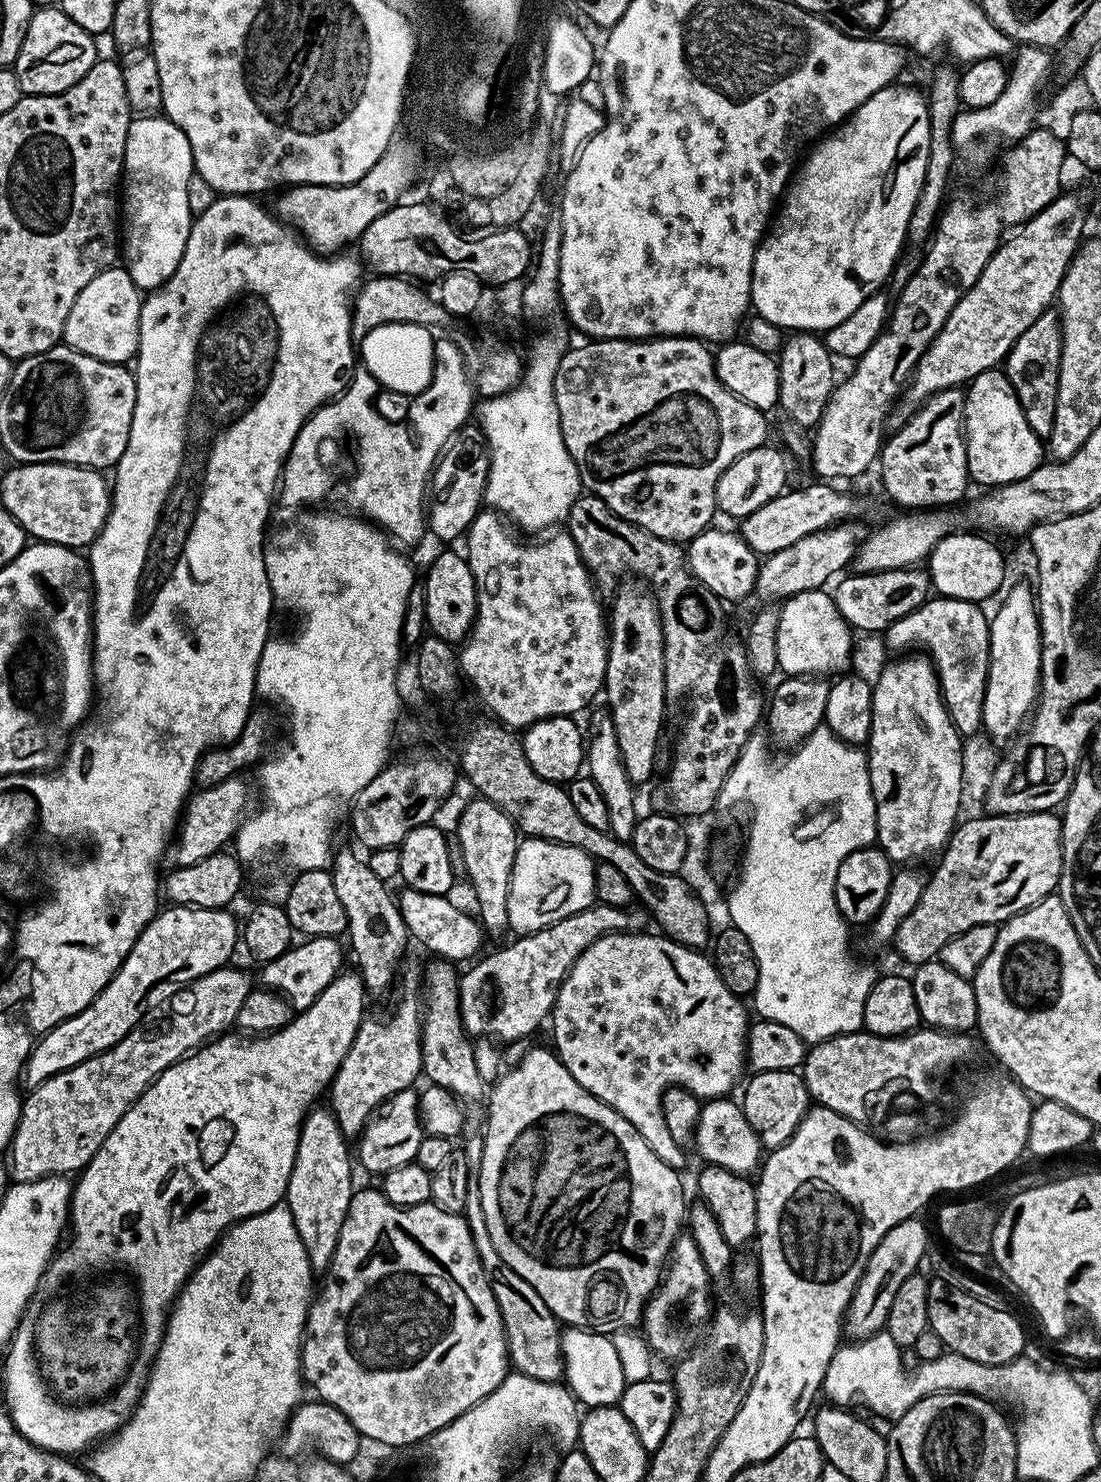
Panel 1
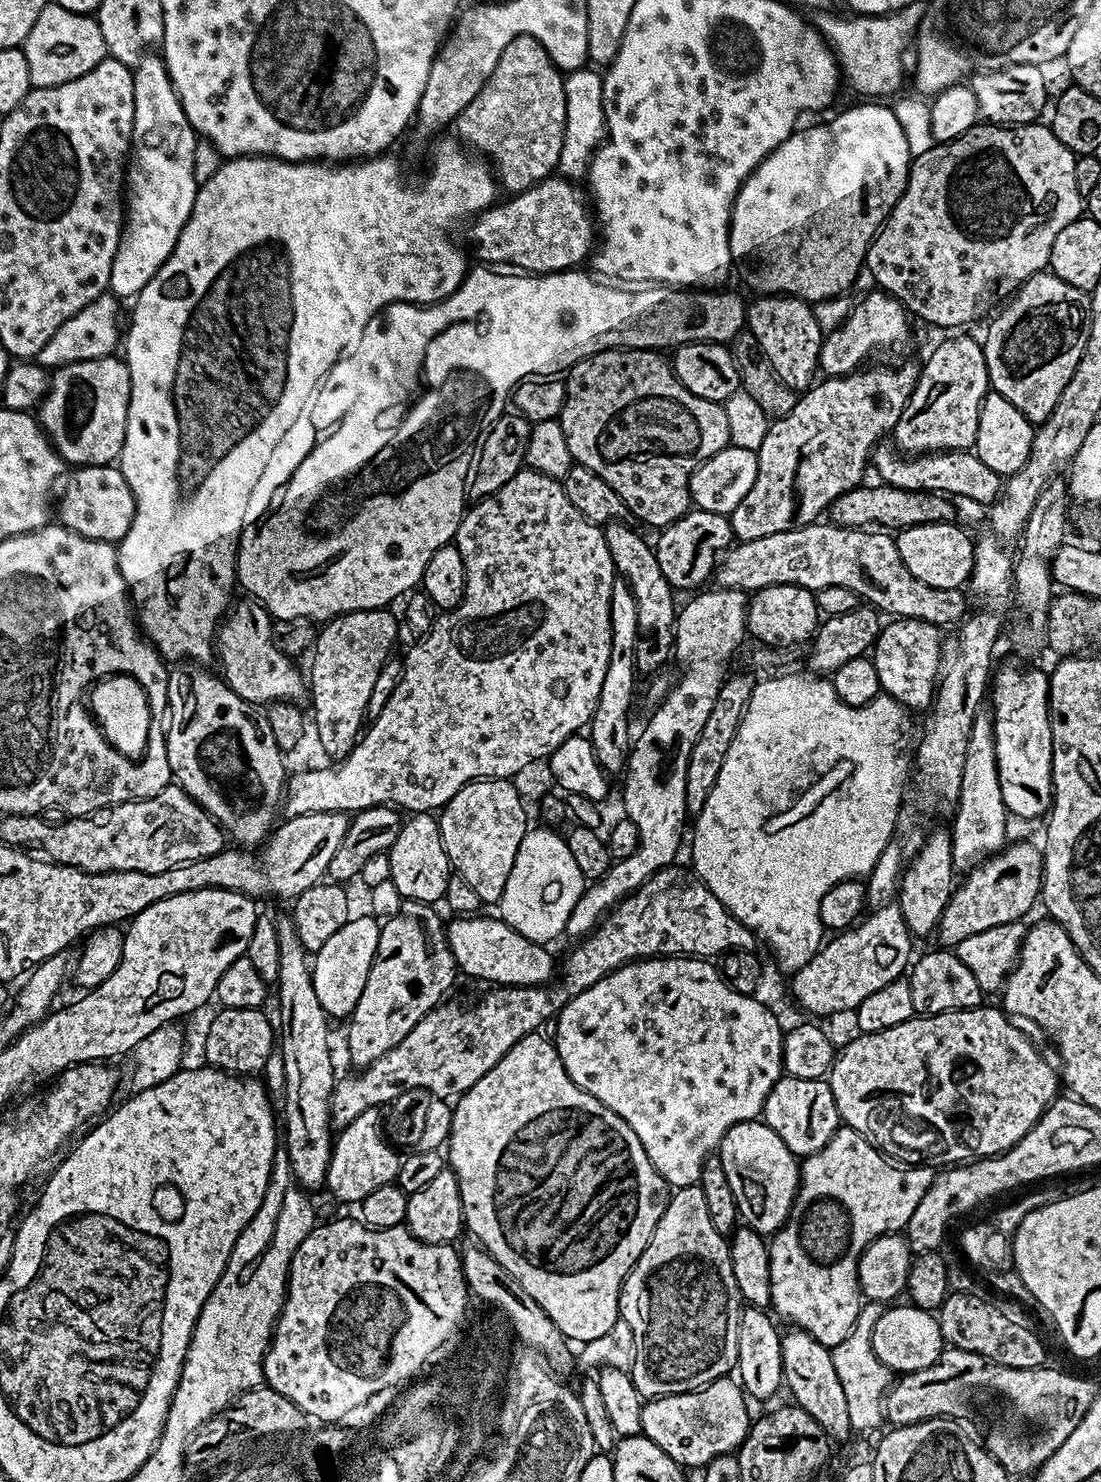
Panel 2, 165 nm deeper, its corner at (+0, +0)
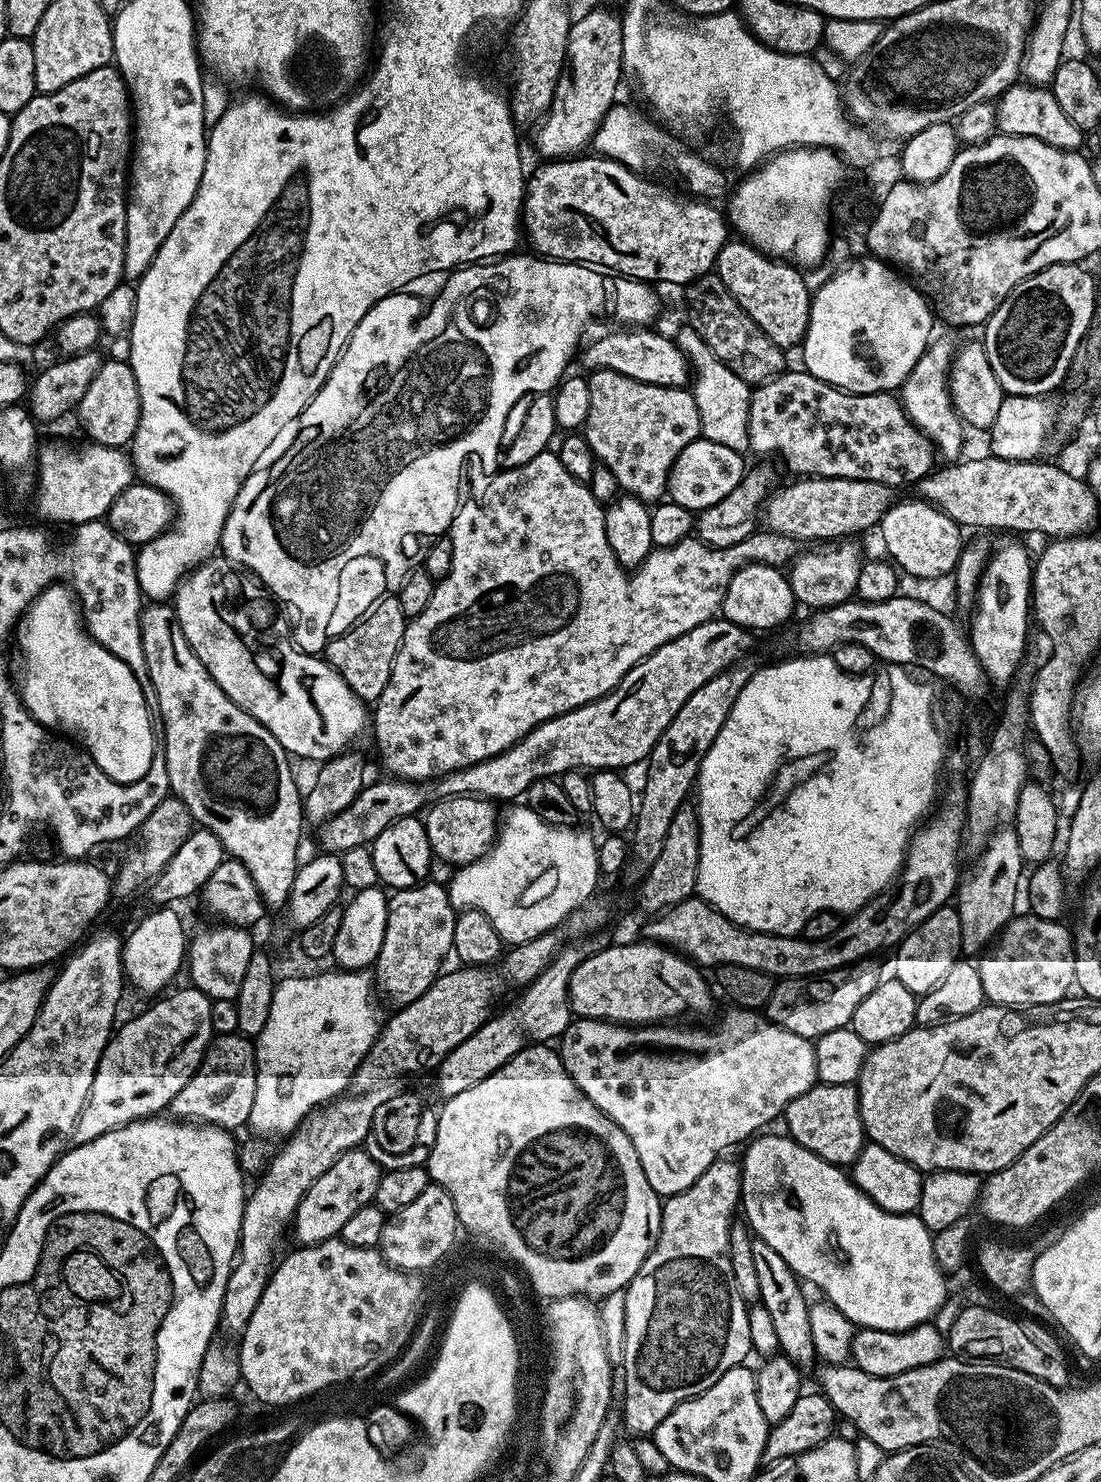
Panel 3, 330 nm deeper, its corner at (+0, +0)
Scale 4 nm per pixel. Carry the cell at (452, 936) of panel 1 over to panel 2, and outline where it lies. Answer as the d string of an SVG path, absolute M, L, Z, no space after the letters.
M484 915L460 916L447 921L448 945L456 959L457 969L476 980L489 980L492 986L534 988L547 985L558 968L557 961L552 961L551 954L547 952L549 949L526 938L504 920L491 920Z

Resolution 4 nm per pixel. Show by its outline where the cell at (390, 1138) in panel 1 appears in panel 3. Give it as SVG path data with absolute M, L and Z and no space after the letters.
M363 1147L351 1148L318 1182L306 1190L302 1202L296 1207L294 1228L296 1226L296 1244L317 1244L323 1240L339 1237L342 1226L346 1226L348 1219L362 1206L373 1203L376 1199L378 1182L380 1181L381 1166Z

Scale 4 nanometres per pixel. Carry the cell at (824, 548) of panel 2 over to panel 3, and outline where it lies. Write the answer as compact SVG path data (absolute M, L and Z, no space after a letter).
M551 450L530 458L530 462L517 468L500 470L500 473L481 490L477 500L465 499L452 519L450 535L454 546L450 570L436 580L436 589L434 594L430 594L430 603L426 610L409 619L400 649L394 658L394 666L390 670L390 682L386 682L386 690L382 690L382 694L374 702L374 728L376 724L380 764L388 771L385 773L389 777L398 780L434 780L437 776L445 776L459 768L474 766L474 762L494 758L494 754L502 754L502 750L514 746L542 722L558 714L578 710L602 698L607 692L614 690L618 682L622 682L624 675L635 664L654 654L654 650L686 634L686 630L694 630L694 626L702 626L702 622L713 619L721 611L726 586L730 586L730 578L734 578L739 568L747 564L788 566L798 555L798 544L795 539L769 530L757 530L742 542L725 548L715 548L699 538L680 540L676 545L666 548L668 564L664 560L649 558L641 562L639 568L627 572L618 562L618 558L614 558L610 542L606 542L602 504L595 500L589 485L574 478L574 474L570 474L570 470L562 466L559 455Z

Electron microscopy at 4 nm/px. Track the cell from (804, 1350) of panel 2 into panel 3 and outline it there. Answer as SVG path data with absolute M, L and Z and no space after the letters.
M759 1238L753 1239L752 1253L754 1254L754 1267L758 1273L759 1303L774 1318L774 1331L778 1334L780 1352L787 1356L798 1366L805 1366L811 1360L817 1359L814 1338L810 1330L810 1300L804 1297L801 1281L795 1272L786 1266L786 1262L770 1246L766 1246Z

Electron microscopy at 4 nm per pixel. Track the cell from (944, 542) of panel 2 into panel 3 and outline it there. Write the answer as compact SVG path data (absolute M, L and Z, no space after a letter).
M921 498L893 503L880 520L878 533L884 539L884 548L901 573L921 576L924 580L936 580L939 576L955 573L956 563L962 551L962 528L940 508Z

